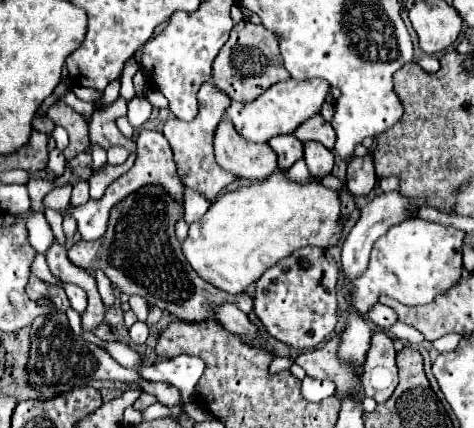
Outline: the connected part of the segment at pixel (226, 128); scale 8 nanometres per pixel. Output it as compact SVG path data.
M222 120L216 128L214 154L216 162L224 170L248 180L264 180L278 166L276 152L268 143L244 140L240 134L236 134L232 122L228 120Z

